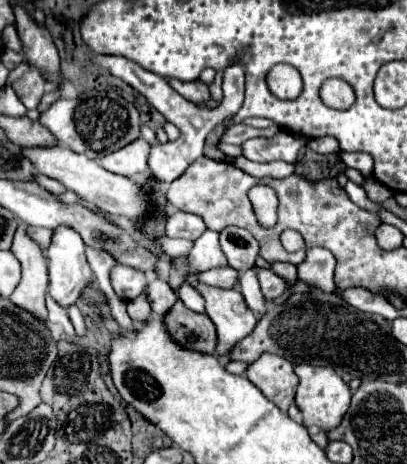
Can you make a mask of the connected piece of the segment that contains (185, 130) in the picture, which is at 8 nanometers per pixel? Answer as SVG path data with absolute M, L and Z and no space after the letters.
M94 56L92 60L96 64L100 64L102 68L110 70L114 76L124 80L132 88L136 88L168 122L172 122L174 126L180 128L180 138L178 140L166 142L166 144L156 144L151 147L148 166L150 166L150 172L156 174L156 178L160 182L172 182L180 174L184 174L184 168L188 168L194 160L198 160L204 154L204 140L206 140L208 132L214 130L218 124L222 124L228 116L236 114L240 110L242 102L244 102L244 64L240 64L240 62L232 62L230 66L224 68L226 94L224 94L220 106L208 108L208 106L198 106L194 102L188 102L184 96L180 96L176 90L172 90L168 80L164 80L164 78L144 70L142 66L136 66L128 58L120 58L120 56Z

